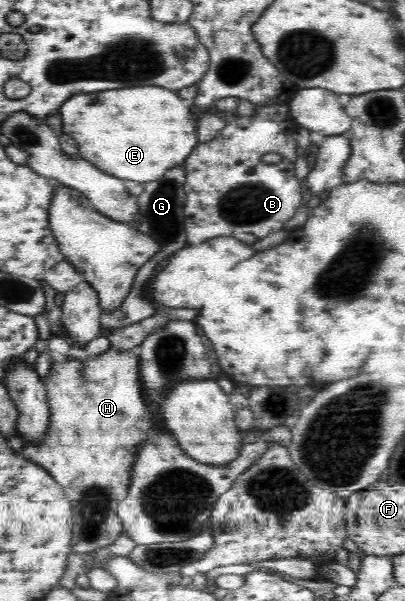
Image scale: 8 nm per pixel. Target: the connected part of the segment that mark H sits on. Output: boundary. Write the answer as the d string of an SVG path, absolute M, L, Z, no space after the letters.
M111 345L105 353L88 359L70 356L61 363L52 363L48 377L43 381L50 408L46 437L37 444L26 442L20 450L26 459L50 471L72 502L72 553L92 555L114 543L124 529L117 515L117 505L128 495L136 449L154 431L152 411L142 398L145 389L139 373L137 350L116 350Z

